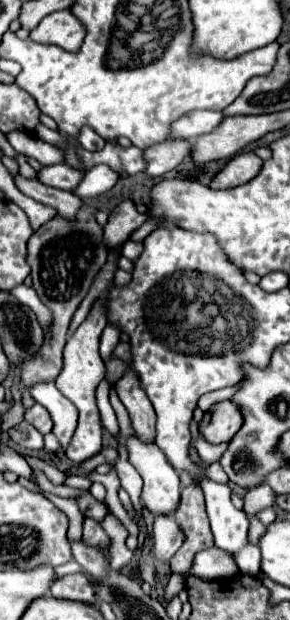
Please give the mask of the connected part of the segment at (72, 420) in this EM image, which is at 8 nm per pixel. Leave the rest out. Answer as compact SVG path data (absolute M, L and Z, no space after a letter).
M54 381L34 383L30 387L30 395L34 397L36 403L40 403L42 407L48 409L48 413L52 415L52 421L54 421L52 433L60 439L62 449L66 449L66 445L70 443L70 437L76 429L76 421L78 421L76 407L72 407L72 403L58 391Z

